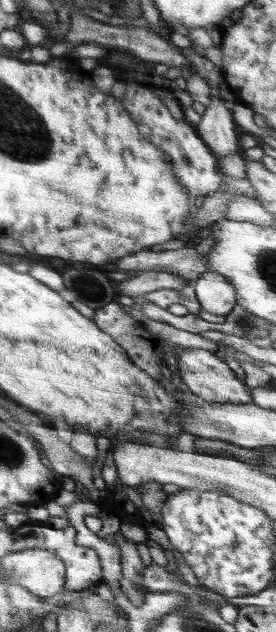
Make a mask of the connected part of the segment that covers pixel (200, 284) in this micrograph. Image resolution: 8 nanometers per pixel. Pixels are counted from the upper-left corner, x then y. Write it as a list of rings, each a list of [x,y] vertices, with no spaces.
[[[205,271],[192,283],[200,308],[205,312],[227,316],[233,311],[237,295],[230,278],[218,272]]]

